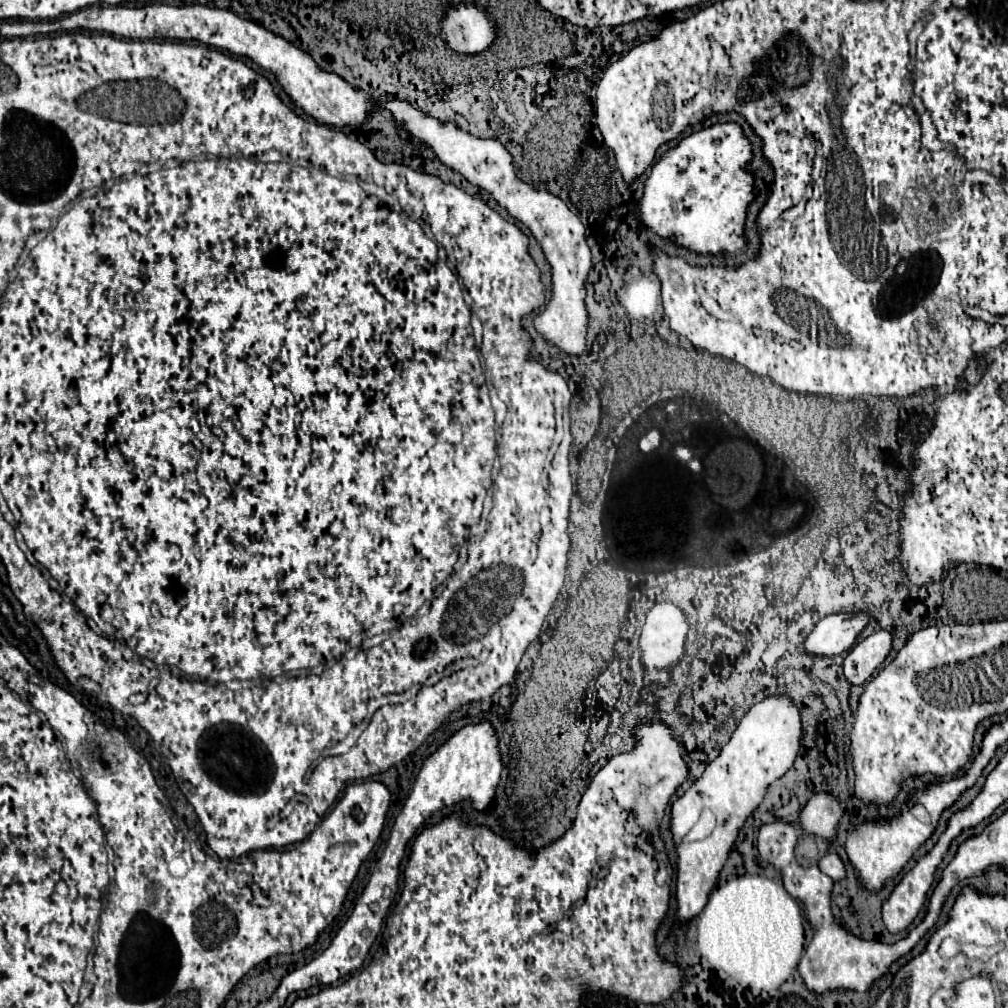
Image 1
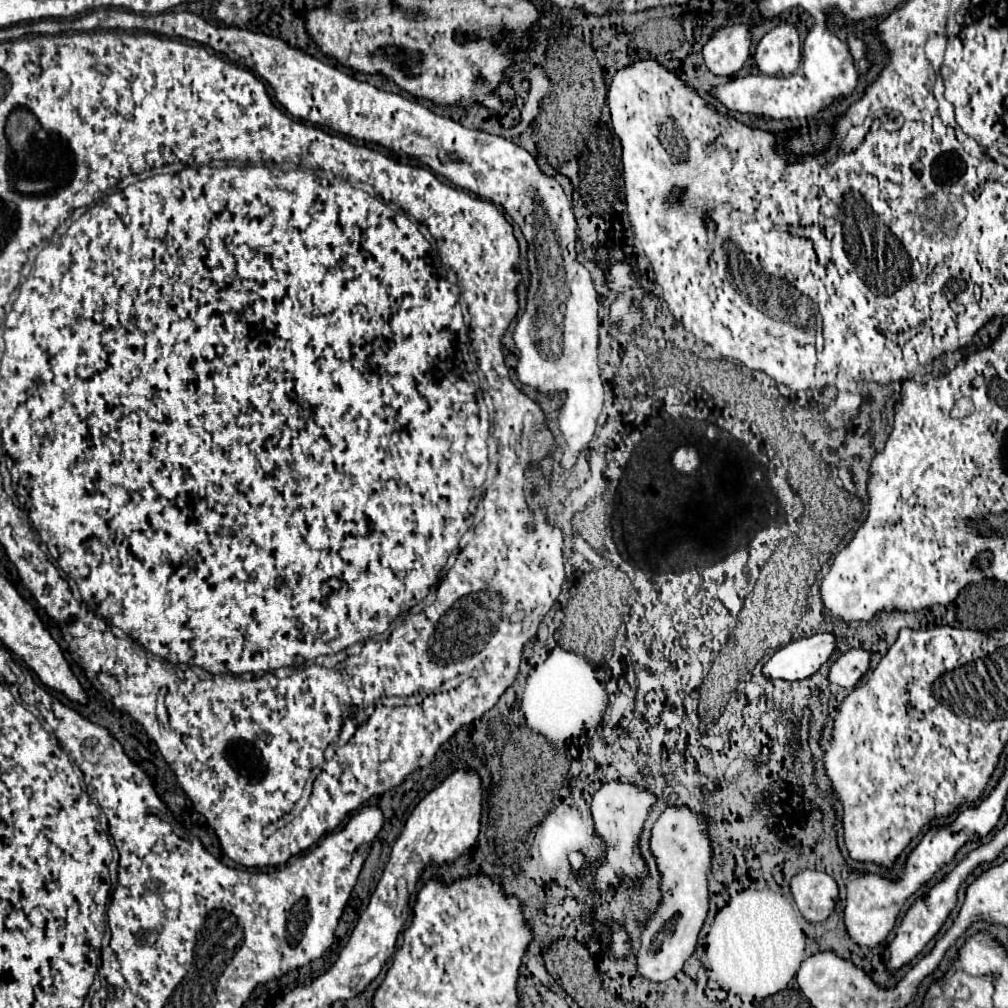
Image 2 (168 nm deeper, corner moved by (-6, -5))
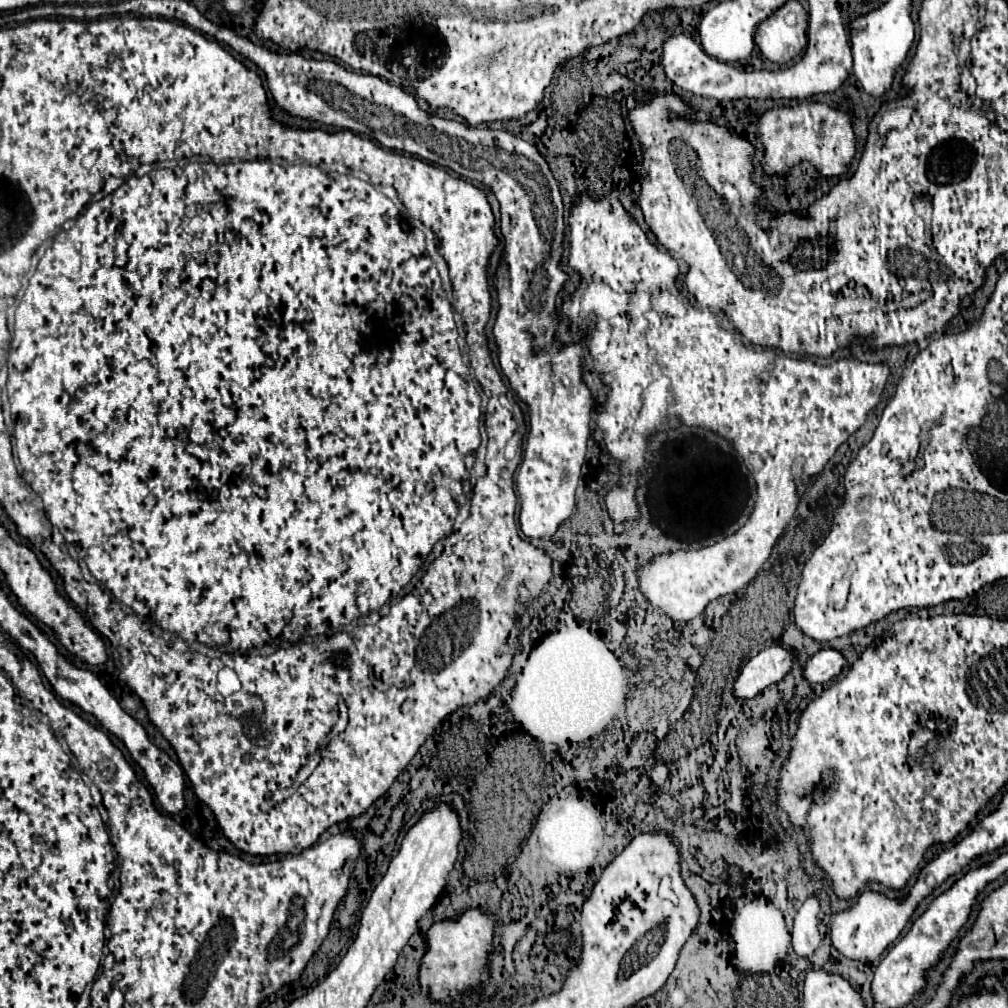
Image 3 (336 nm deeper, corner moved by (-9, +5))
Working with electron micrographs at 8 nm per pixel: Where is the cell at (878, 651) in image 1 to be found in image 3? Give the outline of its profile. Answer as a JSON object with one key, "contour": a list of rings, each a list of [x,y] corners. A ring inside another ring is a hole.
{"contour":[[[818,650],[802,664],[802,678],[808,684],[824,684],[838,676],[844,668],[846,660],[836,650]]]}

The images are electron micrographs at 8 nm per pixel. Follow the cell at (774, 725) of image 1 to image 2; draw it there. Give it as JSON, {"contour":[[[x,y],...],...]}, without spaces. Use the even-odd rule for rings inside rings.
{"contour":[[[669,806],[651,830],[651,850],[663,876],[663,904],[643,932],[643,942],[637,952],[639,972],[649,980],[663,982],[673,978],[697,946],[697,936],[709,910],[709,874],[713,862],[709,826],[713,822],[709,814],[695,812],[691,806]]]}

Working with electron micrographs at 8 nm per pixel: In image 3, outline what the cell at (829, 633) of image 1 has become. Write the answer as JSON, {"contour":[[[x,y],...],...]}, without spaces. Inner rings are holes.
{"contour":[[[780,644],[758,652],[754,658],[748,660],[748,664],[734,678],[732,694],[742,700],[754,698],[770,684],[776,684],[790,672],[790,666],[792,666],[790,656],[792,656],[790,648]]]}

